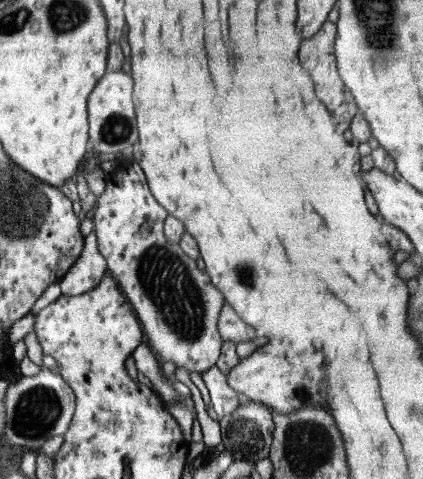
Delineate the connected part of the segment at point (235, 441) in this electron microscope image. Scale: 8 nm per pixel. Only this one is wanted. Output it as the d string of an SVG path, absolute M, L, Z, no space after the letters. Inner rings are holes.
M243 400L236 411L219 419L221 443L234 460L256 462L269 457L275 424L265 404Z

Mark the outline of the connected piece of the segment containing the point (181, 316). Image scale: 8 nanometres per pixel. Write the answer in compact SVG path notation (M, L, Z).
M122 160L114 172L105 174L105 179L106 188L98 197L98 205L91 216L98 249L106 259L108 273L120 285L121 292L131 304L141 325L144 341L160 363L174 362L176 370L184 368L189 373L206 372L220 358L223 340L218 332L218 320L225 304L224 295L212 284L208 274L198 268L196 260L185 253L184 248L166 240L164 221L169 214L152 196L140 164L134 160Z

